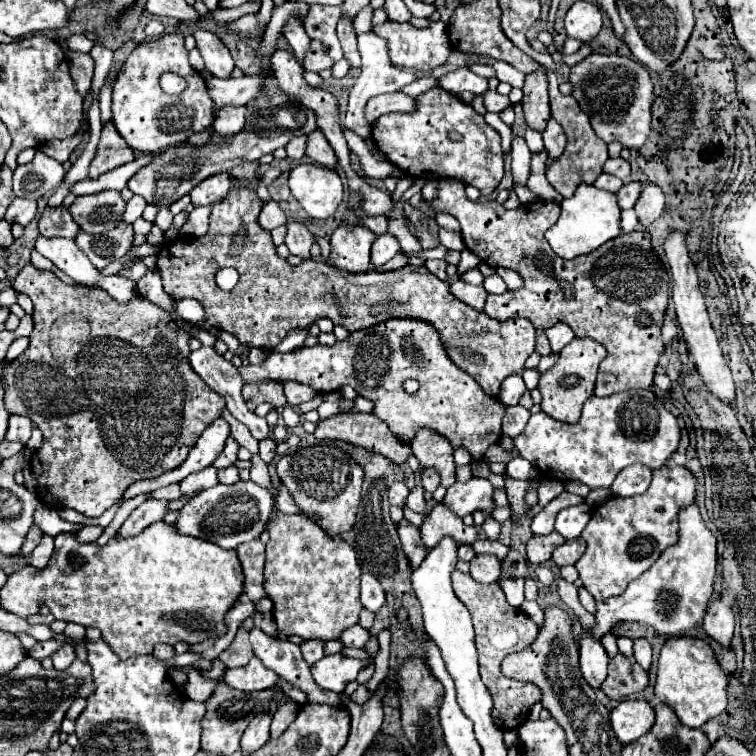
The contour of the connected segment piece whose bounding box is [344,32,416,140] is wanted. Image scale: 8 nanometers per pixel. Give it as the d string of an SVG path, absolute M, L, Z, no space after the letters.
M366 32L366 34L358 34L358 50L360 50L360 56L362 56L362 72L360 76L356 78L352 90L350 90L350 104L348 104L348 112L344 116L344 128L356 132L360 138L368 140L370 138L370 124L368 120L364 118L364 106L368 102L368 98L372 96L378 96L378 94L384 94L384 92L398 92L402 86L410 84L416 80L414 74L410 74L408 70L404 68L398 68L398 66L392 66L390 58L388 58L388 48L386 48L386 40L372 34L372 32Z

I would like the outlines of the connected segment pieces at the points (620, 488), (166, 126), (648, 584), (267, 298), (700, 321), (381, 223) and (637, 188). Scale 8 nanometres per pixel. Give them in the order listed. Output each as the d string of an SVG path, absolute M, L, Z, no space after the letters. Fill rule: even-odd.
M626 466L616 480L612 482L612 494L618 496L634 496L634 494L644 494L650 486L652 480L652 468L648 466Z
M174 32L158 40L138 44L124 66L112 88L112 122L120 136L132 150L152 154L170 148L190 134L206 130L214 122L214 102L206 90L204 78L188 64L188 50L184 46L184 34ZM164 72L178 72L186 82L186 90L178 96L168 96L162 92L158 78Z
M692 502L680 510L678 542L664 550L648 572L632 580L624 594L596 602L596 624L588 628L590 636L602 640L602 636L618 620L636 620L666 636L682 636L690 632L690 628L706 616L706 606L710 602L716 576L716 558L716 538L702 522L696 502Z
M232 184L228 196L212 206L206 236L178 236L176 240L166 240L158 250L158 270L170 272L166 270L170 268L168 260L182 260L182 290L188 286L188 292L182 294L182 290L176 290L174 294L184 298L194 296L204 304L202 330L216 326L234 334L242 346L272 350L290 330L308 328L316 318L330 318L350 332L376 326L388 318L420 318L438 330L448 358L470 374L492 398L498 396L502 380L520 372L526 358L534 352L536 328L532 322L526 318L506 322L488 318L488 314L454 298L448 290L448 282L438 280L428 268L404 266L394 272L370 270L368 274L348 274L312 258L304 260L300 266L288 264L288 260L282 260L276 254L270 232L260 228L260 210L262 200L256 190ZM222 266L234 266L240 274L236 288L230 292L220 290L214 282L214 276Z
M670 232L666 242L664 242L664 252L666 252L670 274L672 274L672 298L674 298L674 306L676 306L676 316L678 316L682 332L684 332L688 354L692 356L692 360L694 360L700 376L704 378L708 390L714 396L718 396L722 402L734 404L732 374L730 374L730 368L728 368L724 356L722 356L716 332L710 326L710 318L708 318L708 312L706 312L704 296L700 292L698 274L696 274L692 258L690 258L690 254L686 250L686 236L684 236L684 232Z
M362 212L362 222L364 222L366 228L370 228L374 234L382 234L382 232L386 232L386 228L388 228L386 216L368 216L368 214Z
M640 182L624 184L624 186L620 188L620 192L616 194L618 206L620 206L620 208L634 208L634 204L636 204L638 198L640 198L640 192L642 192L642 184L640 184Z

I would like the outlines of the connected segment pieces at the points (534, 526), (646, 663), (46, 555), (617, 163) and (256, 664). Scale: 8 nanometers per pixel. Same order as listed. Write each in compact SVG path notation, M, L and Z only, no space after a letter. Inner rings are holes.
M565 490L556 498L554 498L540 514L536 514L536 518L530 524L530 530L534 535L547 535L554 530L554 523L557 514L564 508L571 506L571 497L573 495Z
M646 638L634 640L634 658L636 658L636 662L644 670L650 670L650 664L652 664L652 648L650 648L650 642Z
M44 536L42 542L38 544L38 548L34 548L34 552L30 554L30 560L28 562L34 568L42 568L42 566L46 566L50 562L52 552L54 552L54 538L52 536Z
M610 158L604 164L604 172L612 174L612 176L618 176L620 180L628 182L628 178L630 178L630 164L626 160L622 160L622 158Z
M252 658L248 662L248 666L244 668L236 668L236 670L226 670L224 680L228 686L242 690L242 692L258 692L258 690L266 690L272 688L280 678L276 678L276 672L268 670L260 658Z

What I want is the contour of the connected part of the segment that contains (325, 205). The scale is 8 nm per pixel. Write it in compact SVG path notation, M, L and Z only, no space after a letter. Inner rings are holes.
M316 164L294 166L290 170L288 186L308 216L316 220L334 216L344 198L340 176L334 170Z

